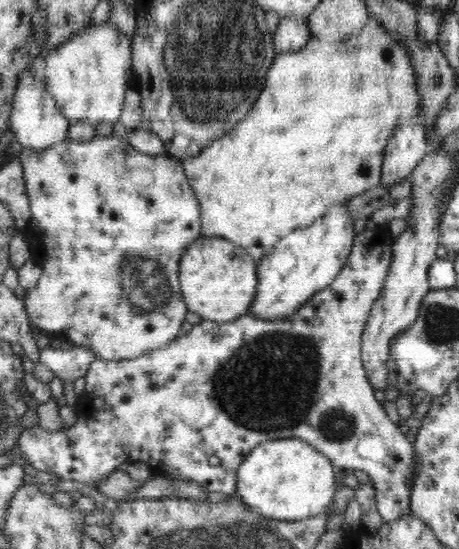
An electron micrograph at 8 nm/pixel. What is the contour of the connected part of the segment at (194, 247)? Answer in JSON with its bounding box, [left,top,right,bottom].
[180,236,258,323]

